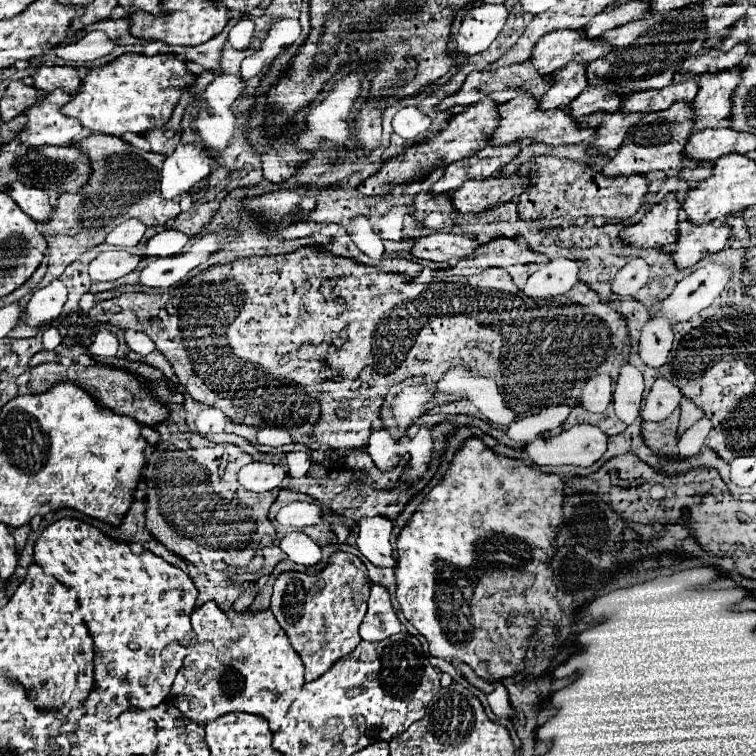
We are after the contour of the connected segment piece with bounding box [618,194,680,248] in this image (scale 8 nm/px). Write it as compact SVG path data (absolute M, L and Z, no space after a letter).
M668 194L660 204L634 226L626 226L618 236L622 242L634 248L662 248L678 240L678 210L674 194Z

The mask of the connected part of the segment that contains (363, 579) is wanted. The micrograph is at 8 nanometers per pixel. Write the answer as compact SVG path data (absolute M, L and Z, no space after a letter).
M336 552L322 572L280 574L272 594L272 614L286 632L292 648L306 666L306 682L320 678L334 662L350 654L360 644L360 622L370 596L368 570L358 556Z

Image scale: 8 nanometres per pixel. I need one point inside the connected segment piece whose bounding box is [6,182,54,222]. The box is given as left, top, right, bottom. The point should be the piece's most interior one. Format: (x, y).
(34, 202)

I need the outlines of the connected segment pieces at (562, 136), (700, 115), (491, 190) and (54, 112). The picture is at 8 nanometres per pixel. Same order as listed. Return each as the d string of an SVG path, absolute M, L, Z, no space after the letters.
M518 94L516 98L512 98L506 104L498 106L498 116L500 116L500 124L494 128L494 132L490 134L490 142L494 146L504 146L504 144L512 144L512 142L520 142L522 138L532 138L532 142L538 144L546 144L546 146L562 146L562 144L590 144L594 138L594 130L592 128L578 128L576 120L568 114L566 108L556 108L556 110L542 110L538 108L538 100L532 98L530 94Z
M740 68L716 72L716 74L700 74L698 76L698 94L692 100L694 106L694 132L716 128L720 122L730 118L732 108L732 92L740 82Z
M498 174L484 180L464 182L452 194L452 206L460 214L482 214L488 208L500 206L512 198L520 196L520 180L516 174L500 178Z
M54 90L46 94L46 98L28 108L28 124L18 134L18 140L26 146L66 146L72 144L82 132L82 124L76 118L68 118L60 112L60 108L70 102L72 94L64 90Z

